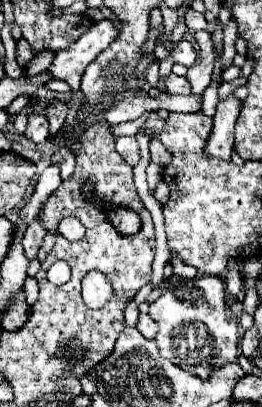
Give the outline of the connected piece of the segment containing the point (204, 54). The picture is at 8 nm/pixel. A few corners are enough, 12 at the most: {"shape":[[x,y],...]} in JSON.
{"shape":[[196,32],[198,58],[186,72],[190,94],[210,86],[214,68],[212,34]]}

